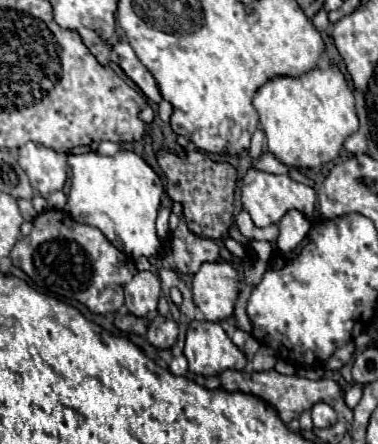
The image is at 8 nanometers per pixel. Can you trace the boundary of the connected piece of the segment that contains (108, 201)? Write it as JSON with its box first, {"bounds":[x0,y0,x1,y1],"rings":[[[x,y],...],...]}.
{"bounds":[65,152,163,258],"rings":[[[119,152],[115,156],[101,154],[71,154],[71,186],[65,210],[79,224],[99,228],[105,238],[125,252],[129,258],[153,256],[159,250],[155,234],[155,218],[163,186],[153,168],[135,152]]]}

